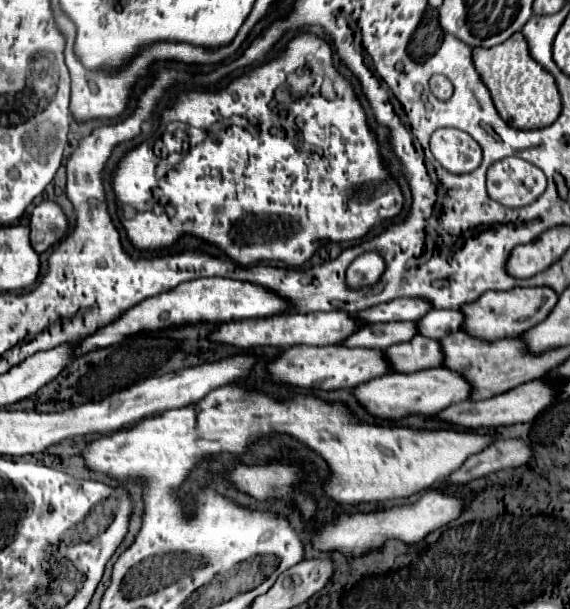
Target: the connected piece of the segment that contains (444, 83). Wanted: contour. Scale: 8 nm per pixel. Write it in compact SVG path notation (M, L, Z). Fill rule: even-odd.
M434 75L434 79L430 81L430 89L438 99L450 99L452 95L452 83L444 75Z

